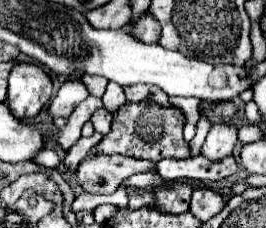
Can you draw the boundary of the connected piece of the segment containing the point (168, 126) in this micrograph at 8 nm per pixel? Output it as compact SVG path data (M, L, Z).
M123 104L113 114L113 126L111 132L97 144L97 152L109 152L109 154L121 154L131 158L145 158L159 162L163 158L187 158L189 156L189 144L183 140L183 114L175 108L163 108L159 104Z

